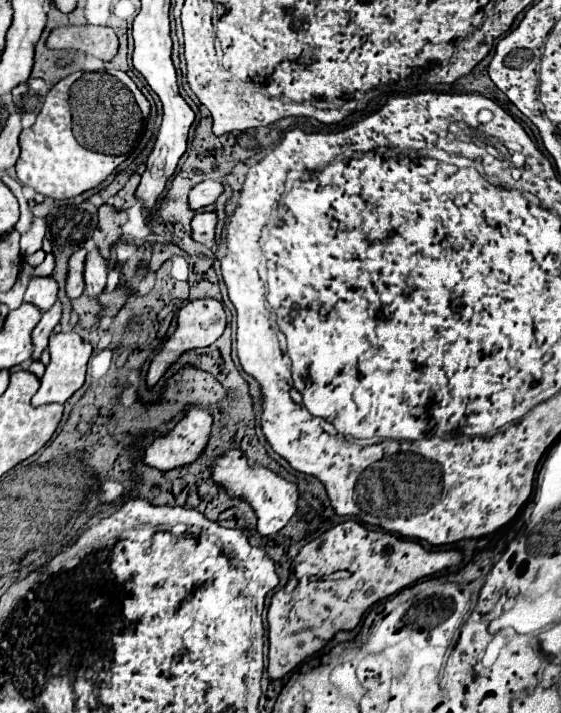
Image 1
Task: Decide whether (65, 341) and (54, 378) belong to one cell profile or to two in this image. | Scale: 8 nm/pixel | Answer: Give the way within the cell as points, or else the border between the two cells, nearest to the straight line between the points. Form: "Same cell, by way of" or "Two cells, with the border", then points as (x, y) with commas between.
Same cell, by way of (69, 361)

